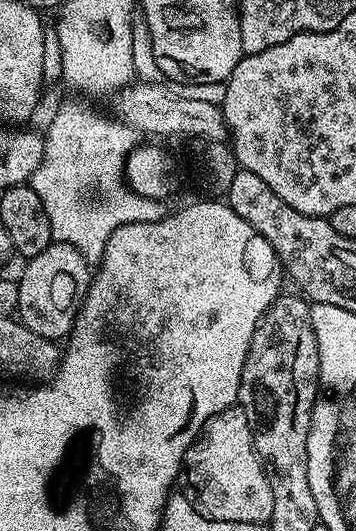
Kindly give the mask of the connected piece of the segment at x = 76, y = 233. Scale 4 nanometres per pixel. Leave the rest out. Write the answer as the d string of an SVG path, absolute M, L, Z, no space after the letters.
M80 106L62 107L53 116L48 130L43 131L42 164L30 179L32 190L38 192L38 200L42 200L42 208L46 208L46 216L50 216L53 239L68 242L74 248L78 248L78 252L82 252L82 256L92 264L99 263L110 236L118 228L122 228L122 224L153 222L158 216L157 199L144 198L137 194L124 177L124 166L138 145L138 131L125 122L112 118L103 118L100 114L87 114Z

